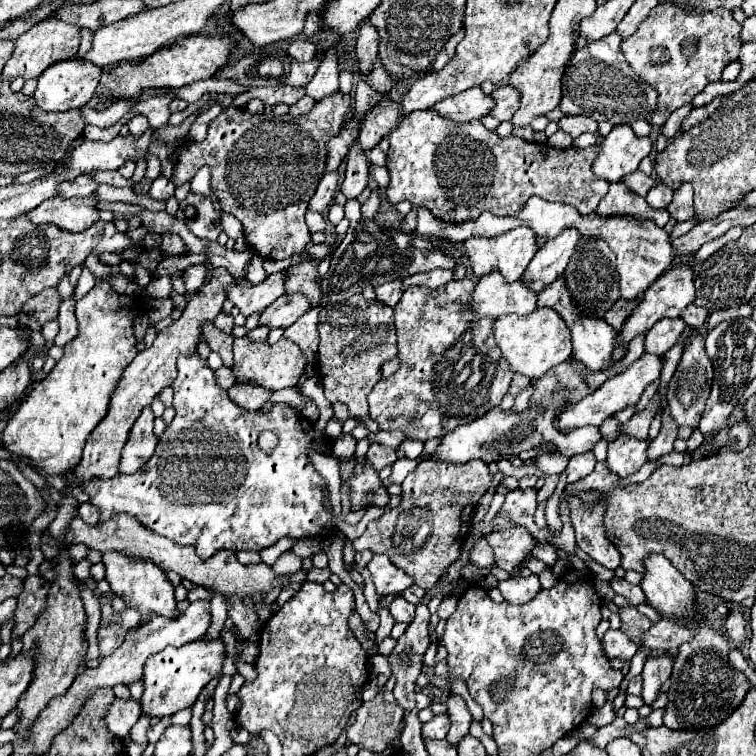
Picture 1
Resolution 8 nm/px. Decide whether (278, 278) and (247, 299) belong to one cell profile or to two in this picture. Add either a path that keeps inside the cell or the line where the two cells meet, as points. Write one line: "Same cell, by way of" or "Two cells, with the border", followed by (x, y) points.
Same cell, by way of (262, 291)

